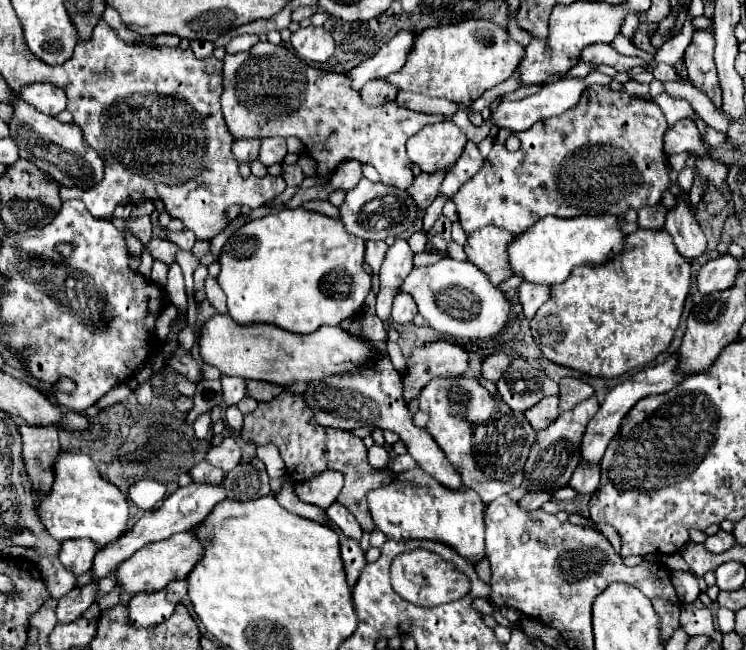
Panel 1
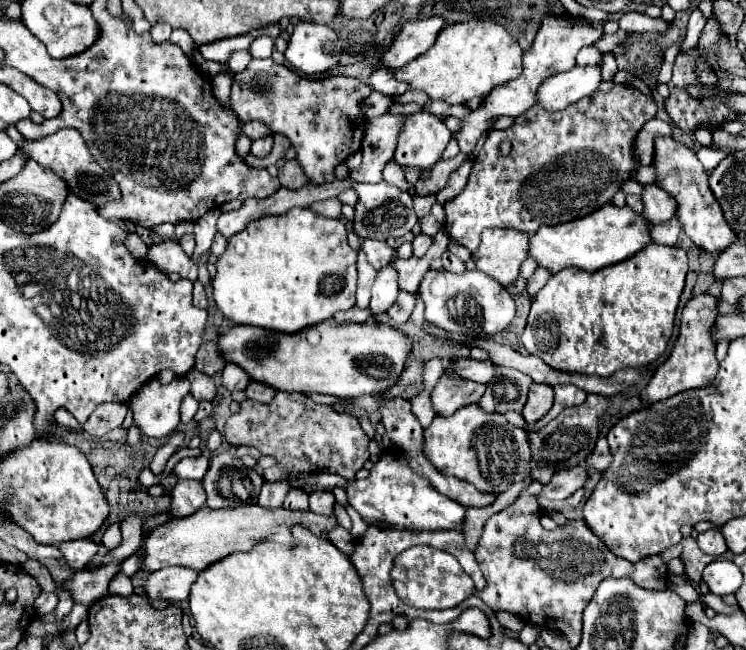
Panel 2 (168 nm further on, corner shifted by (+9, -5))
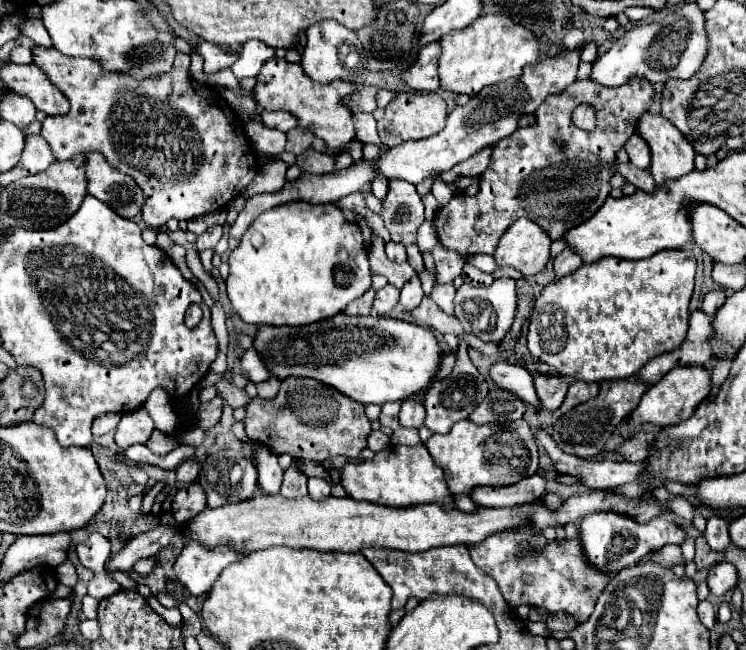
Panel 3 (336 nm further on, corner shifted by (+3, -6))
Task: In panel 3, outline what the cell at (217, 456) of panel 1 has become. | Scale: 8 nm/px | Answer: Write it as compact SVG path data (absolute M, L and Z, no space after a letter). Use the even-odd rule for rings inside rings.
M185 460L185 462L181 462L181 464L177 466L177 470L175 470L175 476L177 476L177 480L183 482L183 484L195 482L197 476L199 476L199 466L197 466L197 462L195 462L195 460Z

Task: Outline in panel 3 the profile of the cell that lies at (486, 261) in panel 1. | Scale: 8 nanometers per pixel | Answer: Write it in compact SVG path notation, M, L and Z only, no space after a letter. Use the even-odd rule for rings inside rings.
M519 218L499 240L499 246L495 250L495 260L499 266L513 266L523 272L523 276L533 276L545 270L547 262L551 260L551 238L537 226L535 222L529 222L527 218Z

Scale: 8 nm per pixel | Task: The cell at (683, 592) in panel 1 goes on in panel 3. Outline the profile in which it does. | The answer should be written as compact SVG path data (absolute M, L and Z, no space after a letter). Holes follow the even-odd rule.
M703 600L703 602L699 602L697 612L699 612L701 622L703 622L707 628L713 628L713 624L715 624L715 608L713 608L713 604L707 602L707 600Z

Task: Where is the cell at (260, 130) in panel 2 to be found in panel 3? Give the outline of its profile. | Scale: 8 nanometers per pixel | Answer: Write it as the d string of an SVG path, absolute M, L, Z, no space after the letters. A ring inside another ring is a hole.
M279 110L279 112L263 112L261 114L261 120L265 122L265 126L269 128L277 128L277 130L291 130L297 126L297 118L293 118L293 114L285 112L285 110Z

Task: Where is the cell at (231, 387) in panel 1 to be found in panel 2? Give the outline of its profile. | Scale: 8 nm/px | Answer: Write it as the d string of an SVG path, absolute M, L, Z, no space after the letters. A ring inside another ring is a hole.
M227 363L225 369L223 369L223 375L221 375L221 383L231 393L243 391L247 387L247 383L249 383L249 375L241 367L237 367L233 363Z

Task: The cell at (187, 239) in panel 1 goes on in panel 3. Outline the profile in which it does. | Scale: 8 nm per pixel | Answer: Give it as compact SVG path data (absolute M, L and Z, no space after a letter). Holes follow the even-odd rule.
M223 226L207 228L207 232L197 238L197 250L205 250L205 248L213 250L217 246L217 242L221 240L221 236L223 236Z

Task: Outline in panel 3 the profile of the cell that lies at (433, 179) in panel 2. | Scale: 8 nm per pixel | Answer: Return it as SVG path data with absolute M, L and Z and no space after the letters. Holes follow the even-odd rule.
M493 146L479 150L477 154L473 154L471 158L467 158L465 162L453 166L441 178L445 182L455 182L459 176L481 176L485 172L485 168L489 166L489 162L491 162L491 152L493 152Z

